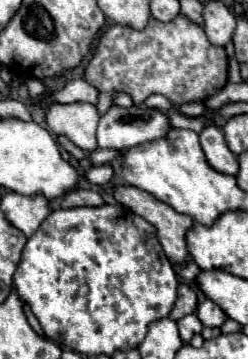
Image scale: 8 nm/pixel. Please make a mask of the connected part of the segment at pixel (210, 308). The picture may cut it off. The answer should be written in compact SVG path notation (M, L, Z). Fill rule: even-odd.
M203 300L197 308L197 318L203 326L221 326L225 322L225 312L211 300Z

